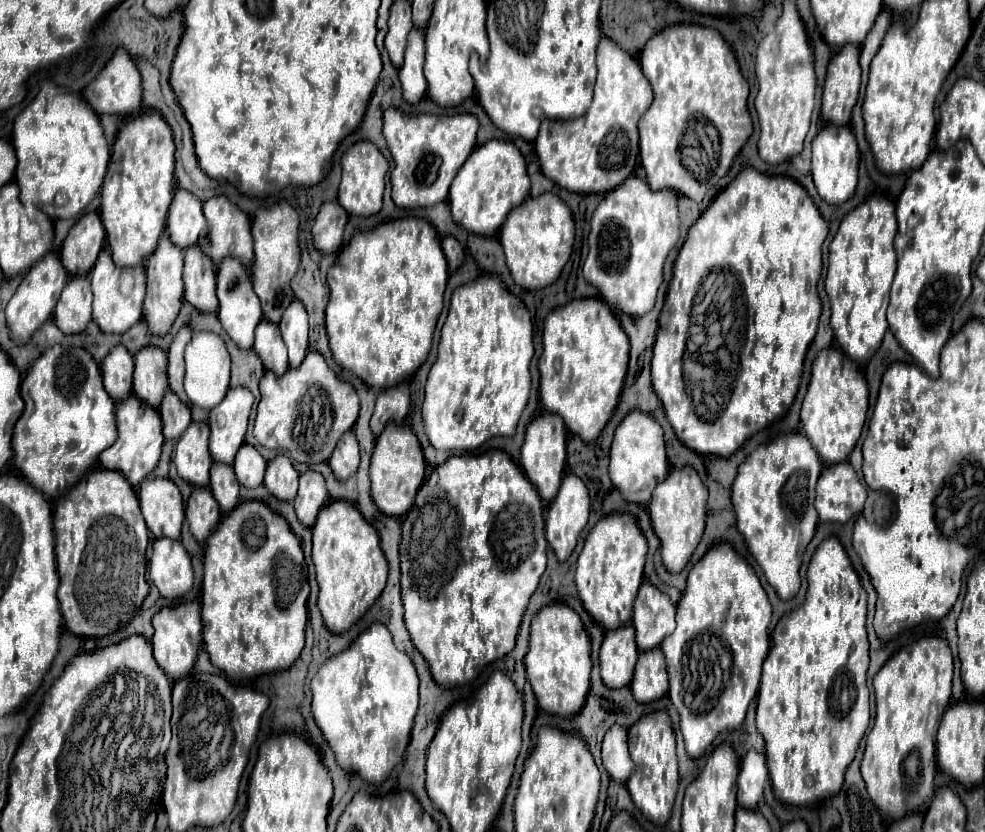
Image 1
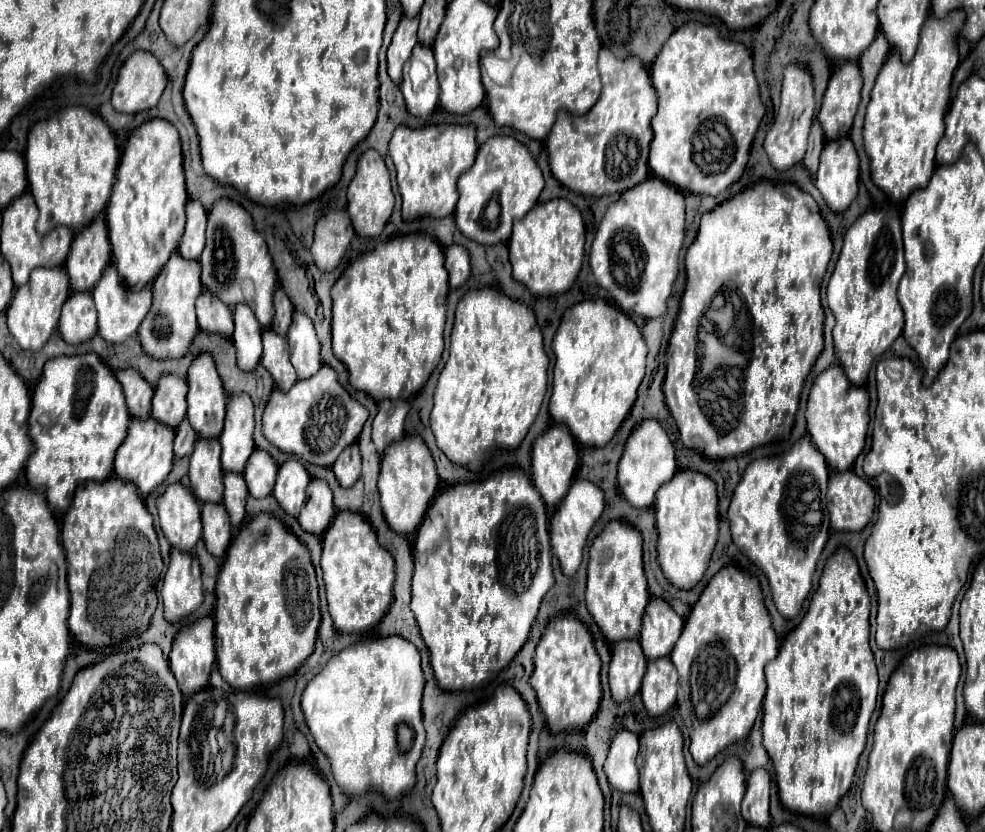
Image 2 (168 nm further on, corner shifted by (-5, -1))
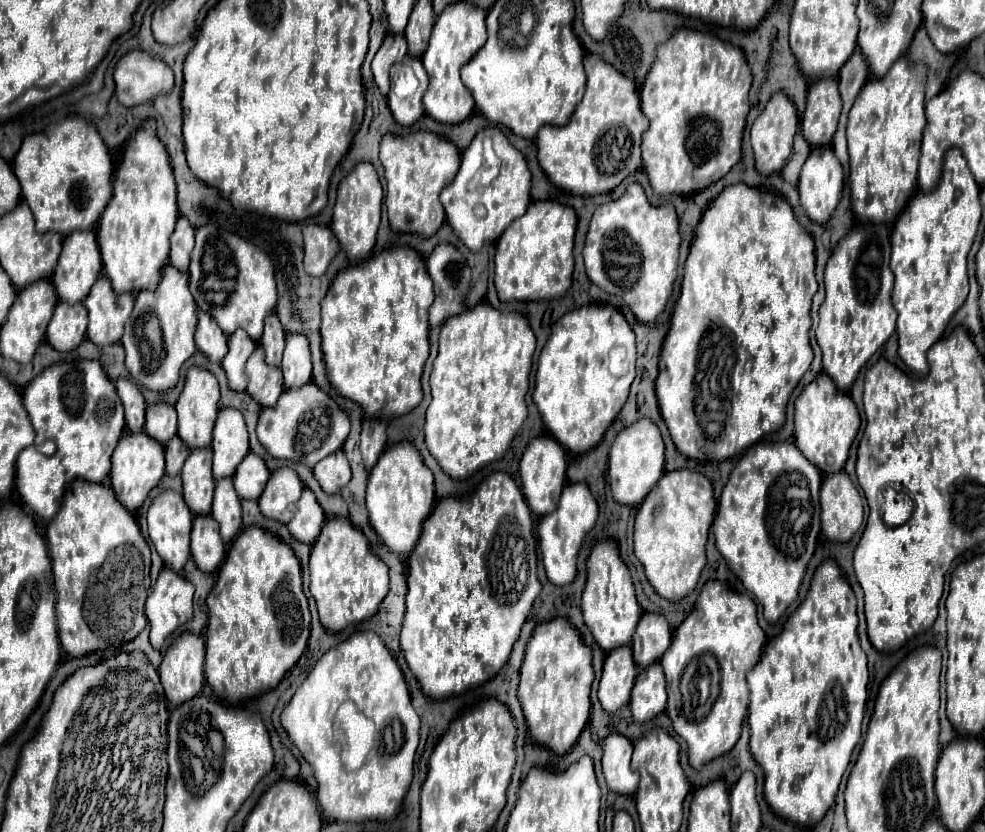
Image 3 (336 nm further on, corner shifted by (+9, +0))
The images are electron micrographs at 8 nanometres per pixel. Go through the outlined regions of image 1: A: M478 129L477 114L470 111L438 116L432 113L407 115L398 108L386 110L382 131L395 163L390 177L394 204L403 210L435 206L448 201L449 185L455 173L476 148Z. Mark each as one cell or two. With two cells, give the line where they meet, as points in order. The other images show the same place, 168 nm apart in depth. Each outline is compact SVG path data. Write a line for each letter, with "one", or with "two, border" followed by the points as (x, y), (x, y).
A: one

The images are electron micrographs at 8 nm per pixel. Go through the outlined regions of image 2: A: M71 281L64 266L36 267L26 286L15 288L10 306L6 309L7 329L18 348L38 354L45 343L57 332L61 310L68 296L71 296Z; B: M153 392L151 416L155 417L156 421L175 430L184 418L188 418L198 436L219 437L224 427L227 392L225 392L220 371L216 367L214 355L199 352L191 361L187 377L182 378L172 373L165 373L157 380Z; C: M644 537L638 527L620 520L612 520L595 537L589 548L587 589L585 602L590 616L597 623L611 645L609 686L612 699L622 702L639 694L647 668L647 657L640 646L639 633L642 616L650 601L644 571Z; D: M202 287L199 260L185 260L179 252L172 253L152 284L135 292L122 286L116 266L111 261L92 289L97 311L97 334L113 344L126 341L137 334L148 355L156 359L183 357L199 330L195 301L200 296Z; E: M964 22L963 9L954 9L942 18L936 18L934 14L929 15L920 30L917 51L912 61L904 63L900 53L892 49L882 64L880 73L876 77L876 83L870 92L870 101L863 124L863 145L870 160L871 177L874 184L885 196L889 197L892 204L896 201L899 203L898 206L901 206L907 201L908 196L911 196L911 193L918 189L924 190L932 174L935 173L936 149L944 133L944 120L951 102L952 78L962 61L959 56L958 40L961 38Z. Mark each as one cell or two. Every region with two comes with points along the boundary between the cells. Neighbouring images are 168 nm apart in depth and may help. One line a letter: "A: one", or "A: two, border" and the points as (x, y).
A: one
B: two, border (185, 378), (184, 380), (187, 384), (185, 397), (187, 417)
C: two, border (638, 638), (628, 637), (611, 645)
D: two, border (150, 285), (152, 291), (150, 308), (141, 320), (136, 331), (137, 333)
E: one

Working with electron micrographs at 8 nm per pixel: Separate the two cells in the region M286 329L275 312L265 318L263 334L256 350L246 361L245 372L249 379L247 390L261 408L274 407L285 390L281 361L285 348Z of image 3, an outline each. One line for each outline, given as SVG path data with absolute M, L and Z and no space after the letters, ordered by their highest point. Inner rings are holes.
M275 312L268 315L265 318L263 334L258 345L262 347L267 364L271 364L275 368L281 367L285 336L287 336L286 329L282 328L278 315Z
M257 345L246 361L245 372L249 379L245 392L249 392L261 408L274 407L285 390L283 372L282 369L267 364L261 346Z

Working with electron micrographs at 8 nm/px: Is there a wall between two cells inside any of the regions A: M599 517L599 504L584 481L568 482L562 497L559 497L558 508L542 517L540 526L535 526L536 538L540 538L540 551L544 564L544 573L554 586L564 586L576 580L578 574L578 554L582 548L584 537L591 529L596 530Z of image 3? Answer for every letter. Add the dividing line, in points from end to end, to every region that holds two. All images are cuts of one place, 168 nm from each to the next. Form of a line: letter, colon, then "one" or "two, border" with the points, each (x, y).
A: one

